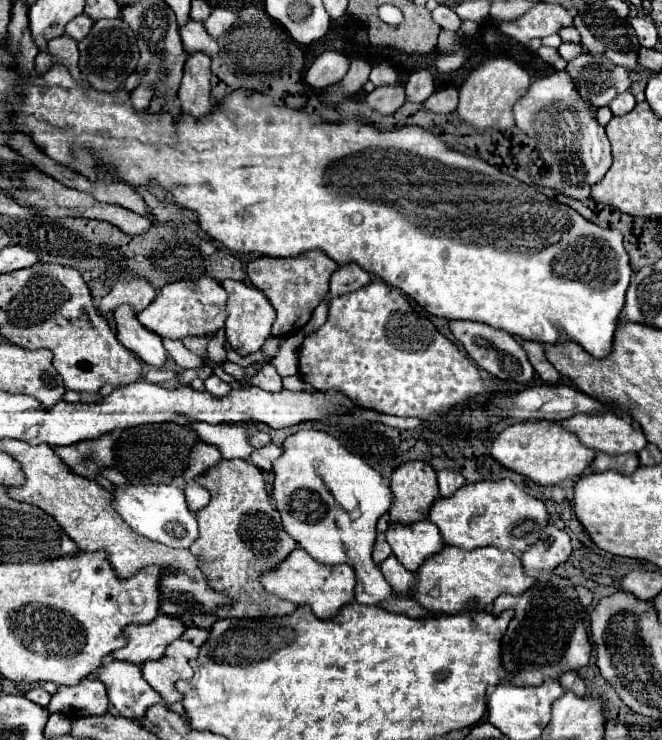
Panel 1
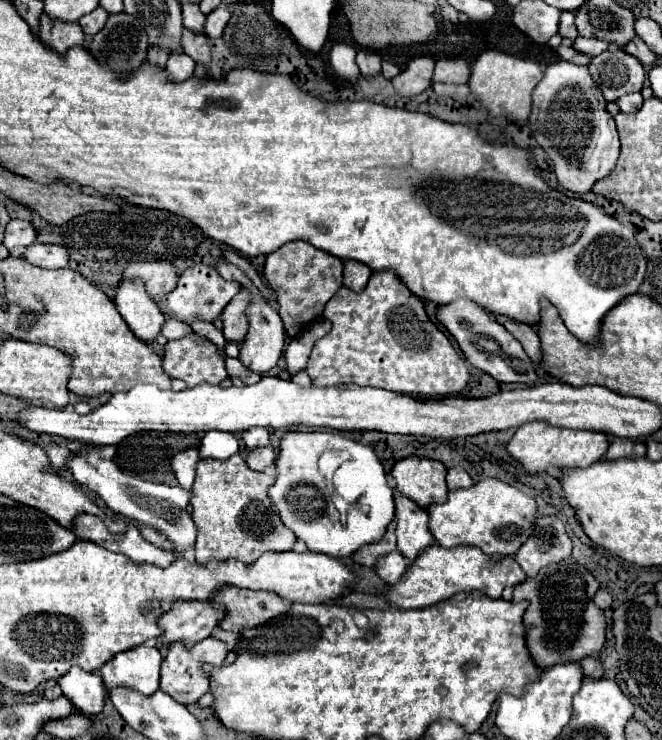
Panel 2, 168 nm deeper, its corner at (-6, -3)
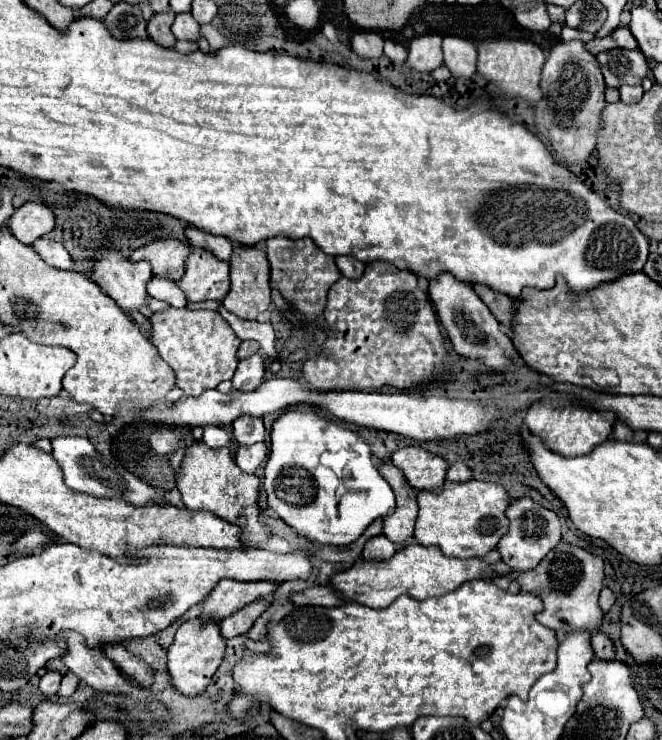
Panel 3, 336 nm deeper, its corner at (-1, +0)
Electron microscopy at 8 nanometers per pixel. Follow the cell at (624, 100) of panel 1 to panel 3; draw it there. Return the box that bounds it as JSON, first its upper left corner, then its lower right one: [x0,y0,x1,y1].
[619,86,643,104]

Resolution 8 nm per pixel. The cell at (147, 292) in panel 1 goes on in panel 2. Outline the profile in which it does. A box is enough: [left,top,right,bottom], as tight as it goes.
[122,261,178,301]

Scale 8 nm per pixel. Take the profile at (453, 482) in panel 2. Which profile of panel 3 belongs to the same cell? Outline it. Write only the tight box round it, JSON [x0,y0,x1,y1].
[447,462,471,482]

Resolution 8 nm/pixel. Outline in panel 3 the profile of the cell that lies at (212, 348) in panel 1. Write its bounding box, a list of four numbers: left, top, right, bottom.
[223,246,271,320]

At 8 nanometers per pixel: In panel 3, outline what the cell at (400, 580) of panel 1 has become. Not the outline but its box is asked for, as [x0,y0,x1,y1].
[363,536,397,560]

